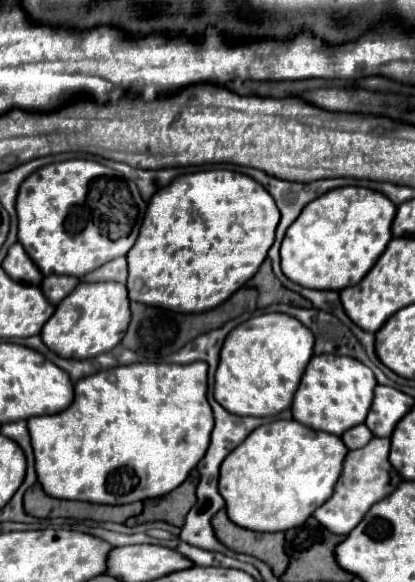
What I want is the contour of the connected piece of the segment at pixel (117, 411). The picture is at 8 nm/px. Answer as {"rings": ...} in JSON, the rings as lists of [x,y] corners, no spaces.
{"rings":[[[196,361],[190,365],[170,365],[170,363],[132,363],[132,365],[118,365],[116,369],[104,369],[100,373],[94,373],[92,377],[84,377],[74,385],[74,401],[72,405],[56,415],[42,415],[42,417],[32,417],[28,419],[28,431],[32,437],[32,448],[36,457],[36,473],[42,489],[52,497],[52,495],[88,495],[88,497],[58,497],[58,499],[74,499],[74,501],[88,501],[88,503],[104,503],[104,505],[124,505],[118,499],[154,499],[162,497],[170,491],[174,491],[188,473],[196,467],[196,463],[204,457],[208,443],[210,443],[210,433],[214,427],[214,417],[212,417],[212,407],[206,399],[208,391],[208,365],[204,361]]]}

